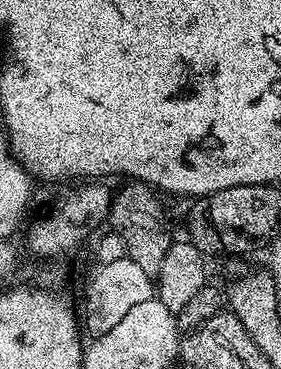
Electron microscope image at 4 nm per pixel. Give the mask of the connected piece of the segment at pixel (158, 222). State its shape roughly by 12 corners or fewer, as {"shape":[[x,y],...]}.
{"shape":[[125,182],[106,220],[127,258],[160,274],[168,232],[161,196]]}

